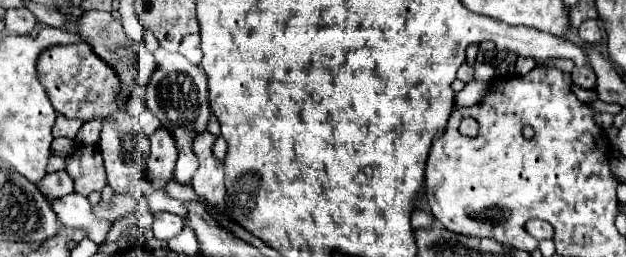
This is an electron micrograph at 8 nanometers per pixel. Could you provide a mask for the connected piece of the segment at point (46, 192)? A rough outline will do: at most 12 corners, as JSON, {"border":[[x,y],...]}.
{"border":[[65,171],[45,175],[37,189],[49,201],[73,193]]}

